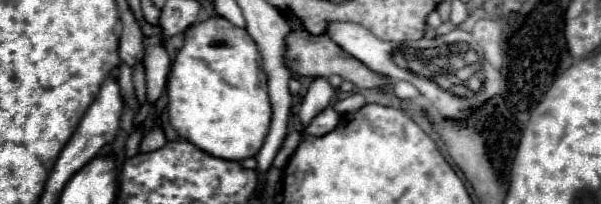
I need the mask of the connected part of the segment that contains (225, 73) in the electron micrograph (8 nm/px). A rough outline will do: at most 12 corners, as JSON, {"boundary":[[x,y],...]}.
{"boundary":[[247,29],[185,31],[169,123],[229,161],[255,157],[271,103]]}

